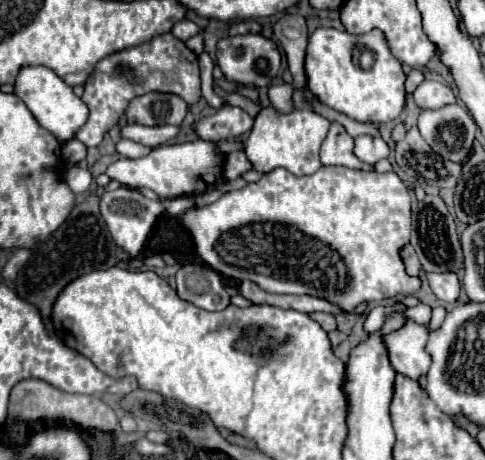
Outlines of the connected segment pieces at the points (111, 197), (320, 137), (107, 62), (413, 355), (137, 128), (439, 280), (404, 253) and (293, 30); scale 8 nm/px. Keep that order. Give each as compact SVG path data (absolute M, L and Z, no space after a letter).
M119 188L119 190L109 190L109 192L103 192L101 196L101 216L113 236L113 240L127 252L131 254L133 258L141 252L155 220L165 212L165 206L163 206L163 200L149 200L145 198L143 194L139 194L137 190L131 190L131 188Z
M263 108L257 118L255 126L247 138L245 154L251 162L251 168L265 174L275 168L285 168L295 176L313 174L321 168L319 162L319 148L329 132L331 122L311 110L295 110L291 114L281 114L275 108Z
M161 34L141 46L109 54L95 66L93 74L85 82L83 94L83 100L89 106L91 114L75 138L89 148L99 146L103 136L119 124L119 118L125 114L127 104L135 96L143 96L147 92L171 92L181 96L187 104L195 104L201 98L197 56L195 52L187 50L187 46L173 34Z
M411 320L407 324L385 336L389 360L399 374L405 374L413 380L419 380L427 374L431 366L431 356L425 352L425 342L429 338L429 330Z
M127 124L121 128L123 138L129 138L133 142L145 144L149 148L157 148L161 144L167 144L177 136L181 126L141 126L141 124Z
M429 272L427 280L429 280L429 286L431 286L433 294L439 300L445 300L445 302L455 302L457 300L457 296L461 292L461 282L459 282L455 272L443 272L443 274Z
M407 244L405 248L401 248L401 260L405 264L405 270L409 276L417 276L419 270L421 270L421 264L419 264L419 258L415 254L415 250L411 248L411 244Z
M285 14L275 22L273 34L277 36L287 56L287 64L289 64L289 72L293 74L295 88L305 88L303 60L305 60L305 48L307 48L307 38L309 38L305 18L299 14Z

